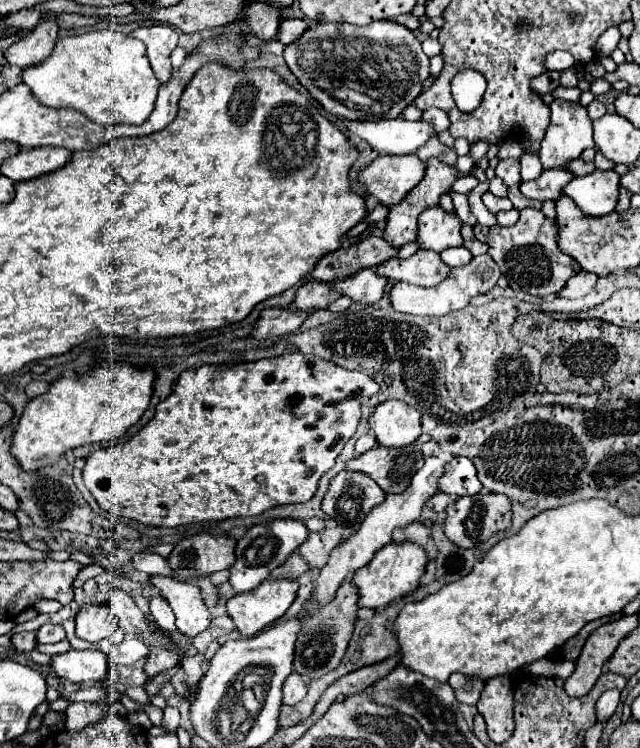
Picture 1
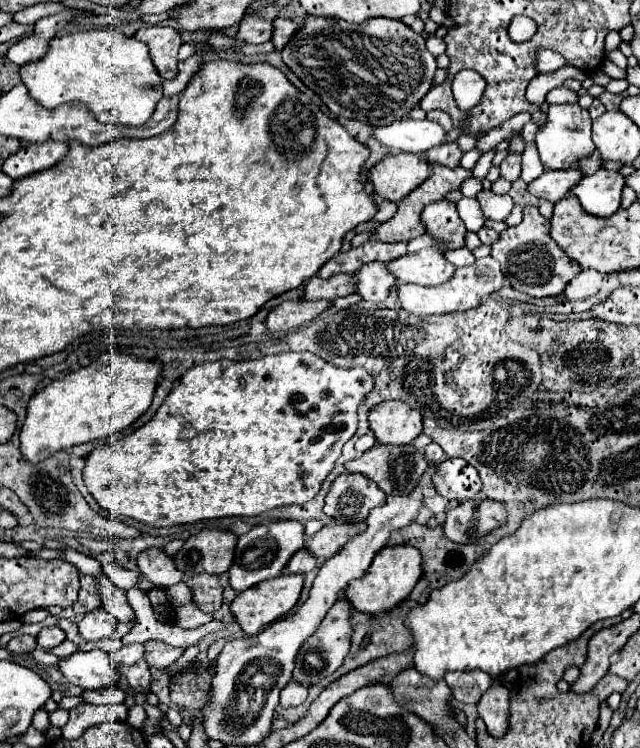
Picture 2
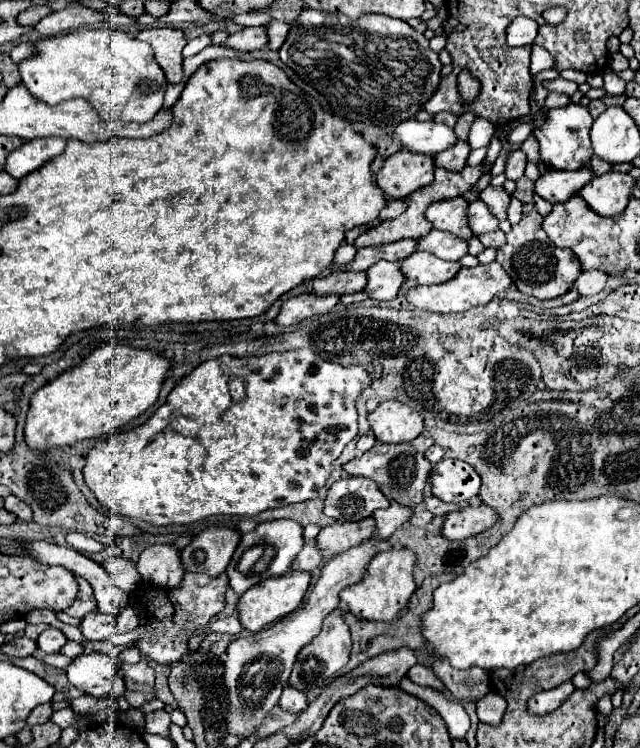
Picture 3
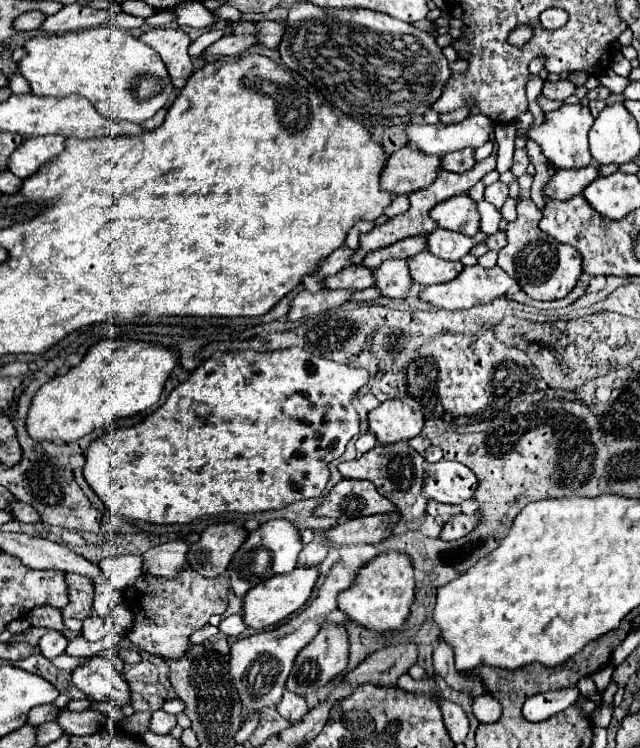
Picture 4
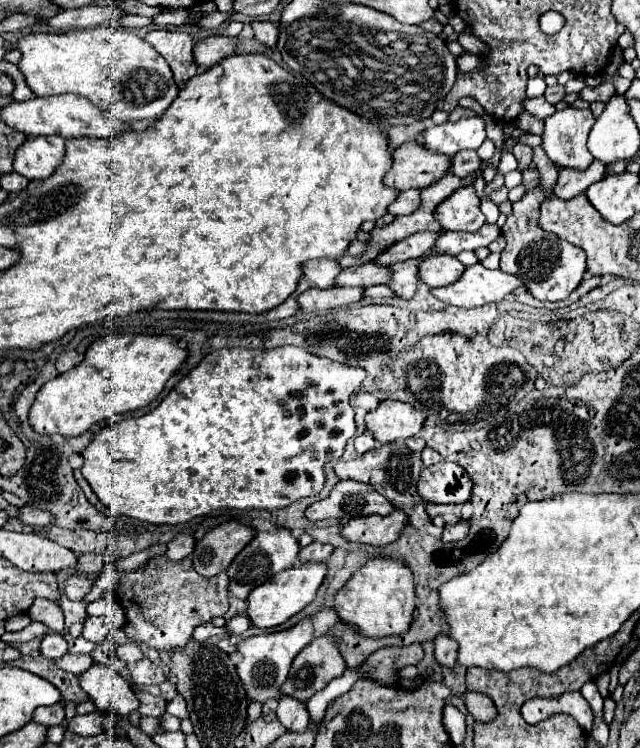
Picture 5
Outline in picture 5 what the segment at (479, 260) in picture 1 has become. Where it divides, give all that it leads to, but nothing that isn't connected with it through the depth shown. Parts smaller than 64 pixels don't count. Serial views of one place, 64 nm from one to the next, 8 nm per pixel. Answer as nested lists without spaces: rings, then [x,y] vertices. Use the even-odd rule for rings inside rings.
[[[478,262],[468,266],[454,284],[432,288],[432,294],[450,306],[476,308],[504,300],[518,286],[522,286],[522,282],[516,276],[506,274],[500,268],[488,270]]]

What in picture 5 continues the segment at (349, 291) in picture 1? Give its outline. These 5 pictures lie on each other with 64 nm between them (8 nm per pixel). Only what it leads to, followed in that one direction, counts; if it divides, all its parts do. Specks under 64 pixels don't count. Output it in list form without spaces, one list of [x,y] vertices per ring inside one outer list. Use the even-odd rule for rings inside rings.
[[[404,260],[390,266],[392,278],[390,284],[386,284],[396,296],[400,298],[412,298],[418,284],[418,260]]]

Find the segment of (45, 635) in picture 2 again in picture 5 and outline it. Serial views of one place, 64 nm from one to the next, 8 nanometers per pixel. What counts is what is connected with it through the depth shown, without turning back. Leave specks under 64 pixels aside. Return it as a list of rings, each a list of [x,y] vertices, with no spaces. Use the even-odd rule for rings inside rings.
[[[46,634],[46,636],[42,638],[40,652],[42,652],[42,656],[52,658],[52,660],[56,660],[56,658],[64,656],[64,654],[68,652],[66,638],[64,638],[62,634]]]

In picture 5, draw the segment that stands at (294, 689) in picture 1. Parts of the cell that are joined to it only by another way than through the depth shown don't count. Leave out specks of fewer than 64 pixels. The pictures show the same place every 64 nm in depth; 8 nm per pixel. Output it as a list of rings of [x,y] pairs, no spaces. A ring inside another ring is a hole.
[[[292,696],[280,698],[276,714],[278,714],[278,720],[286,726],[286,730],[292,730],[292,732],[306,730],[308,720],[310,720],[306,704],[302,704],[300,700],[294,700]]]

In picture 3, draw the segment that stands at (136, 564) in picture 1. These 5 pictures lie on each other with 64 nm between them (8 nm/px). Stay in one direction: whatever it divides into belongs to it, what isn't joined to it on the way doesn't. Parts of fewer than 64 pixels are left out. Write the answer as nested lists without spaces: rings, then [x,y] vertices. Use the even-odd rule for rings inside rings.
[[[168,544],[148,546],[140,554],[138,572],[142,574],[144,582],[158,586],[158,588],[166,588],[166,586],[176,588],[184,578],[178,550]]]

